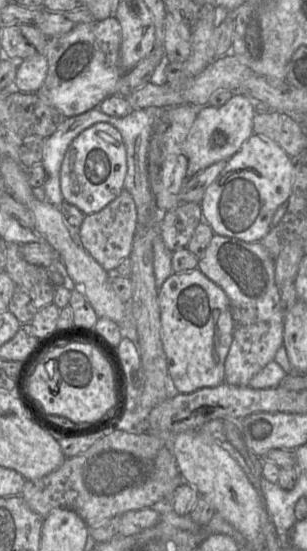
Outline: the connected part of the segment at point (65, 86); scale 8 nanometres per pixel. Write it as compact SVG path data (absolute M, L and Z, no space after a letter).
M115 17L80 23L67 33L48 38L48 72L36 92L45 103L68 118L99 107L103 100L115 94L117 83L124 74L119 65L122 28Z

